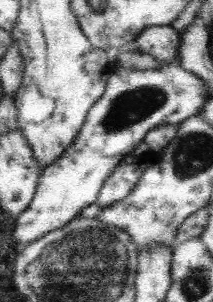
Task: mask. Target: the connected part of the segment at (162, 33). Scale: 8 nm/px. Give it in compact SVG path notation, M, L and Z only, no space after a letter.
M150 26L137 35L140 52L148 54L160 66L179 65L181 34L169 26Z

